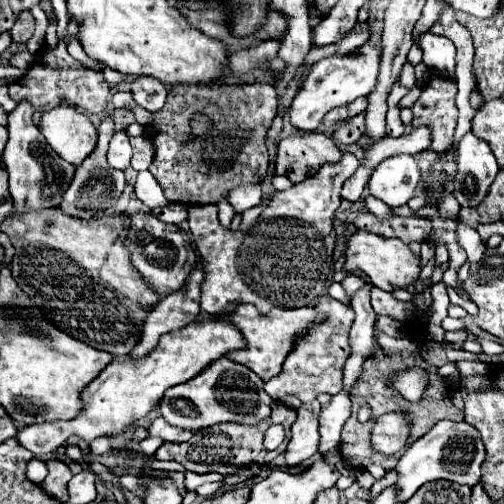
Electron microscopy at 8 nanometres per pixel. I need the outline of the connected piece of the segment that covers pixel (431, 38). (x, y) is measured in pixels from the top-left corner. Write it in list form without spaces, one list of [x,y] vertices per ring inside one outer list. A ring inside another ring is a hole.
[[[432,32],[422,34],[420,46],[424,52],[424,62],[440,76],[454,78],[456,76],[456,46],[452,40],[444,36],[436,36]]]

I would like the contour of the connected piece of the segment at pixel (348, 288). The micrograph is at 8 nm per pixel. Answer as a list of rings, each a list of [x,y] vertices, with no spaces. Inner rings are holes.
[[[348,274],[344,280],[342,280],[342,288],[344,288],[344,292],[352,298],[354,294],[356,294],[356,290],[360,290],[362,286],[364,286],[366,282],[360,278],[360,276],[356,276],[356,274]]]

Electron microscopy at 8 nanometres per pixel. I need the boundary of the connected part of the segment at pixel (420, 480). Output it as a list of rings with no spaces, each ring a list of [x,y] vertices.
[[[440,420],[408,448],[408,452],[396,464],[396,486],[400,486],[400,498],[410,498],[422,484],[440,478],[474,486],[480,480],[480,466],[484,462],[484,456],[484,442],[480,438],[480,432],[472,424]]]

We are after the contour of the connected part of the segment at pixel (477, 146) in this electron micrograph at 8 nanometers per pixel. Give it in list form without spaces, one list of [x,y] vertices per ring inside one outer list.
[[[468,132],[458,142],[454,158],[454,196],[460,206],[478,206],[488,194],[488,188],[498,172],[498,162],[490,150],[490,144]]]

